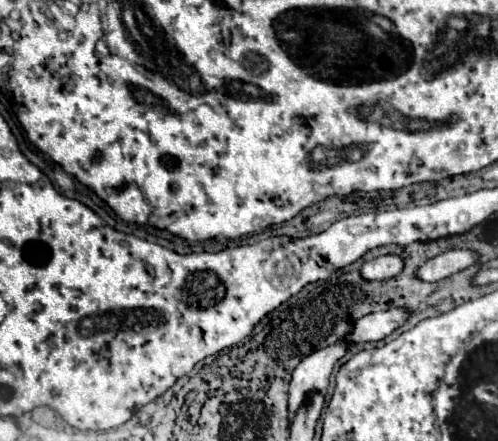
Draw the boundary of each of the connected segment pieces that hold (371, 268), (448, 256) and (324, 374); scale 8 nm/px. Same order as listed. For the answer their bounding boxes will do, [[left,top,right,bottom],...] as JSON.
[[360,255,404,281],[418,249,476,283],[288,339,348,421]]

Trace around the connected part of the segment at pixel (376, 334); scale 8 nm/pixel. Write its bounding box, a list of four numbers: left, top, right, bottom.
[344,309,408,343]

